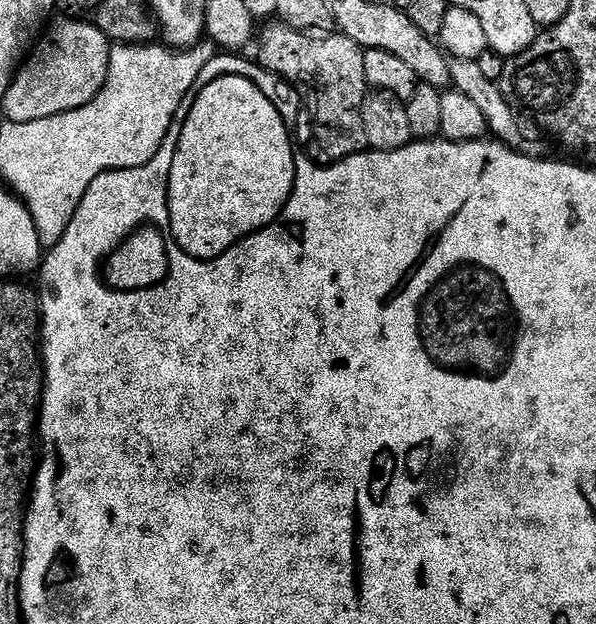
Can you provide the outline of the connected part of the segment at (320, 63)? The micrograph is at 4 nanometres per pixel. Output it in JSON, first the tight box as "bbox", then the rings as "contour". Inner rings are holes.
{"bbox":[257,20,369,160],"contour":[[[278,20],[272,22],[272,26],[265,27],[263,35],[261,30],[257,38],[258,65],[288,78],[290,85],[298,90],[306,113],[308,110],[315,121],[315,142],[321,153],[331,157],[328,159],[342,160],[353,154],[362,154],[367,137],[361,108],[369,93],[363,47],[338,32],[294,30]]]}

